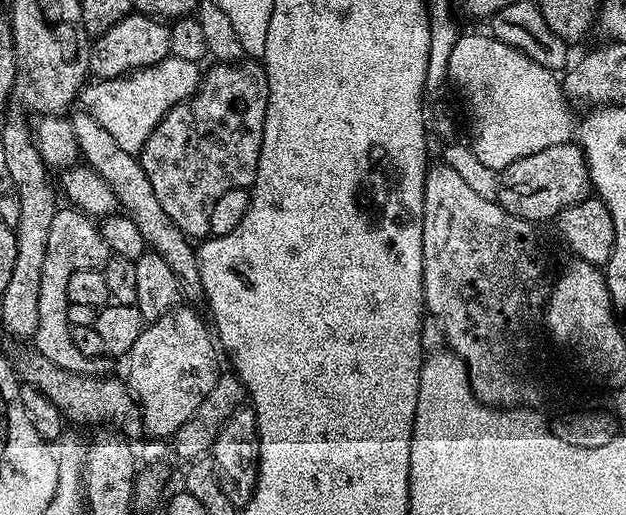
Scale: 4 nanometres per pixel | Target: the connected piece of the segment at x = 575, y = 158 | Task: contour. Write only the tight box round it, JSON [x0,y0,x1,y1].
[497,142,590,222]

